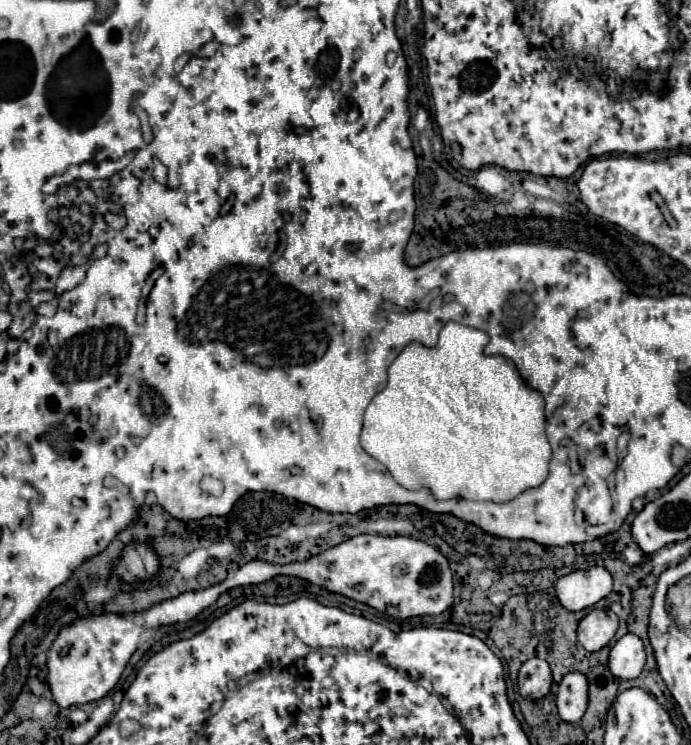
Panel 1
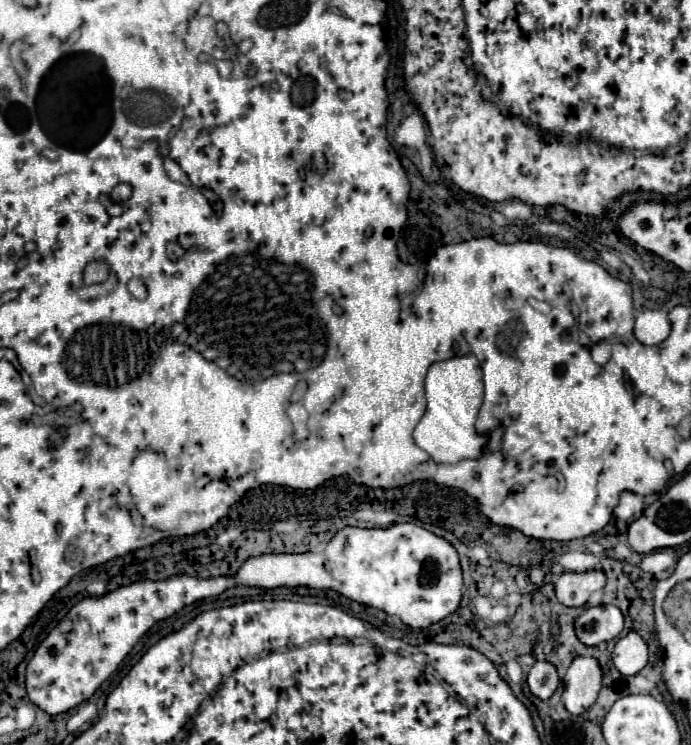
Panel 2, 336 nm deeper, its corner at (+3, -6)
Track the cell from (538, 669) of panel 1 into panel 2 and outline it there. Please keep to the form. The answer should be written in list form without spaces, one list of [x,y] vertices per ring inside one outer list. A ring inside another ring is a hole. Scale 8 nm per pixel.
[[[536,662],[528,672],[530,692],[540,700],[548,700],[558,688],[558,684],[560,684],[558,672],[550,662]]]

